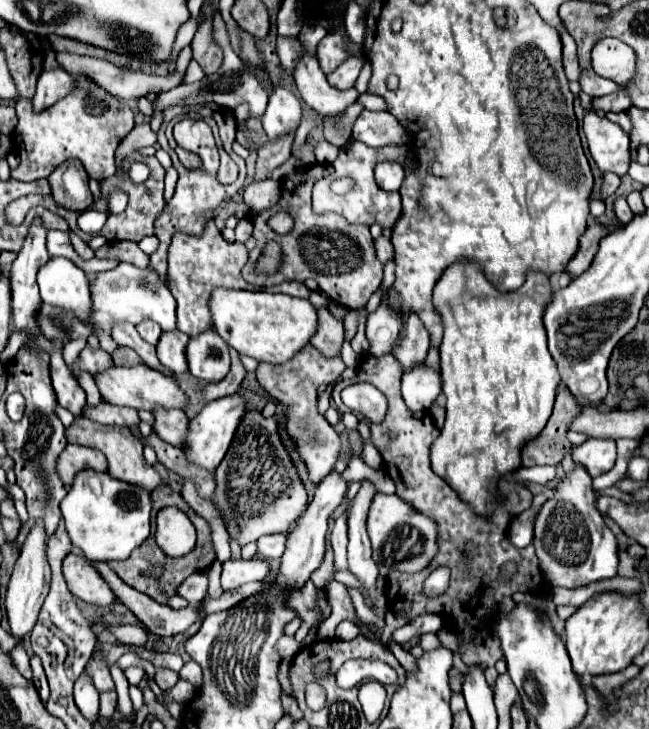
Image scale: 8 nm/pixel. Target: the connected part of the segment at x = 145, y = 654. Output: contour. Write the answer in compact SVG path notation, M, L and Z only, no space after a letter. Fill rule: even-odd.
M144 650L143 652L138 654L138 657L142 660L150 661L155 668L159 667L167 667L170 668L172 666L172 670L176 670L176 672L180 672L182 670L182 666L184 666L184 660L178 656L178 654L161 653L161 652L150 652Z

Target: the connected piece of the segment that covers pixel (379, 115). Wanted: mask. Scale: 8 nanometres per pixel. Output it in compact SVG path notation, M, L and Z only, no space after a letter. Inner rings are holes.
M362 110L362 114L356 118L352 138L374 148L408 142L404 128L390 112L372 112L372 110Z

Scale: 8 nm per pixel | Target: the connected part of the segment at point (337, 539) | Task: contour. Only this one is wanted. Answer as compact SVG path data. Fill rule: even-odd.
M346 514L336 518L332 530L332 550L334 550L334 564L337 570L348 570L347 562L348 536L346 536Z

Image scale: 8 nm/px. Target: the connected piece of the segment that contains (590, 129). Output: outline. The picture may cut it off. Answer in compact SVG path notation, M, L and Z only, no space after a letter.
M590 112L584 116L584 134L590 154L602 172L614 172L618 176L628 174L630 136L618 124Z

